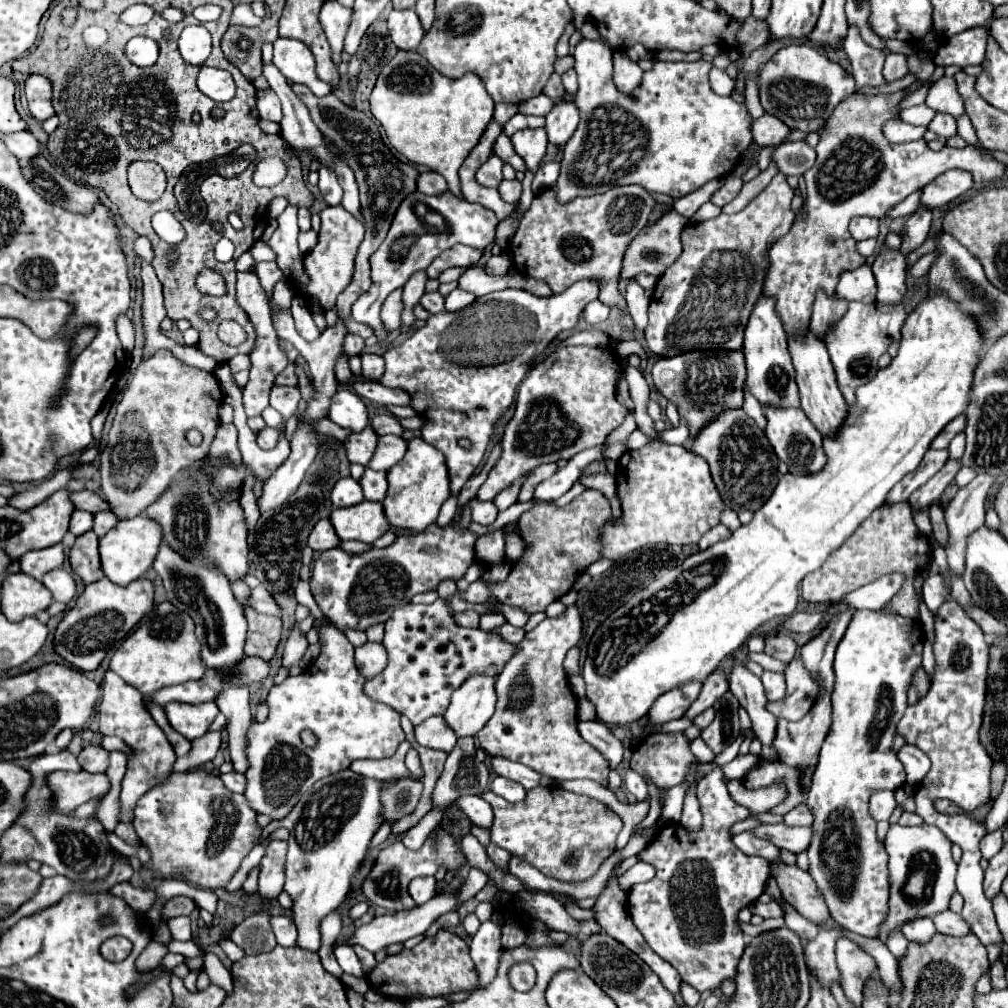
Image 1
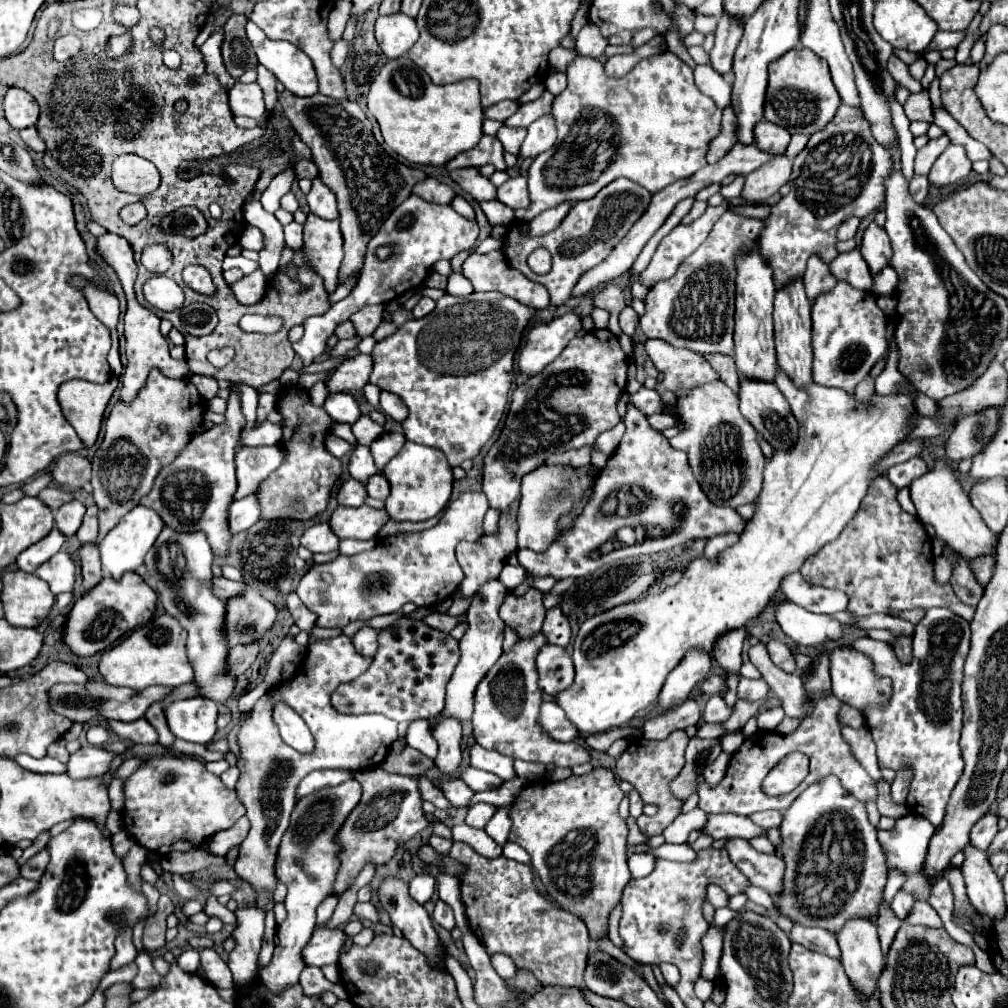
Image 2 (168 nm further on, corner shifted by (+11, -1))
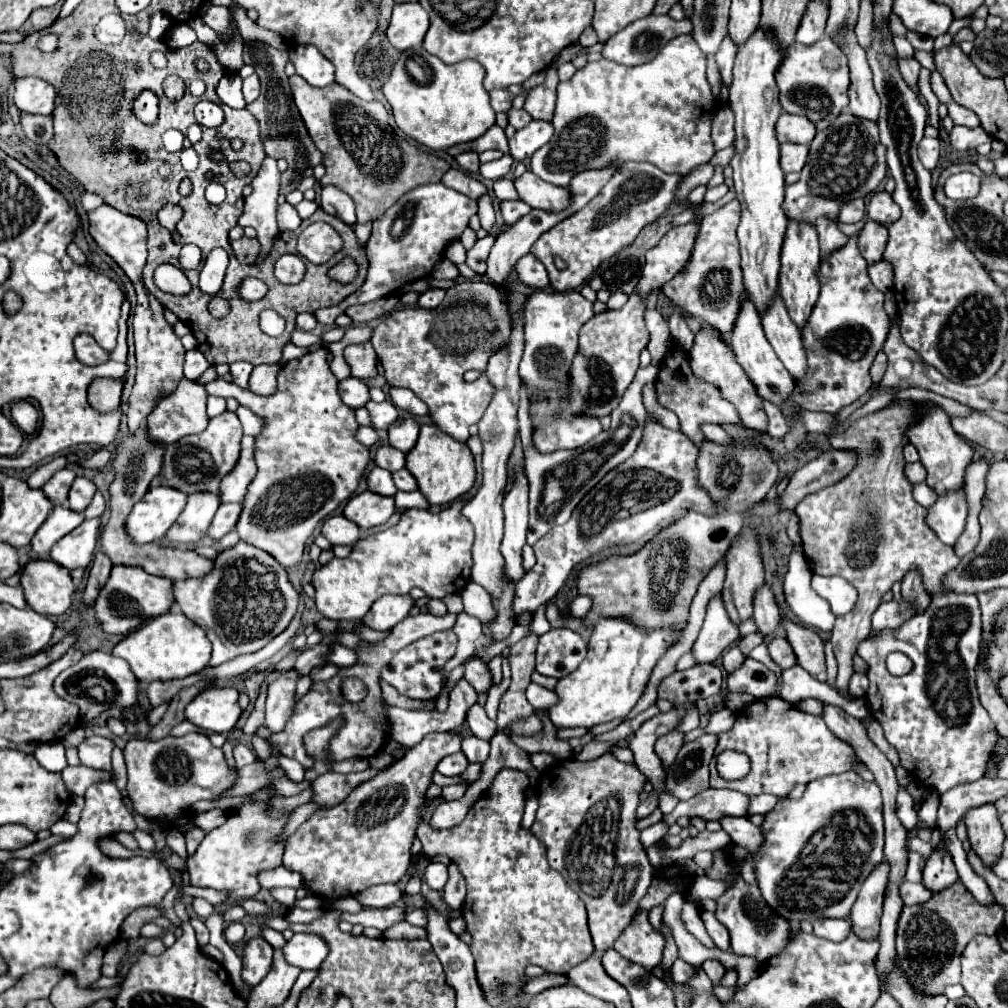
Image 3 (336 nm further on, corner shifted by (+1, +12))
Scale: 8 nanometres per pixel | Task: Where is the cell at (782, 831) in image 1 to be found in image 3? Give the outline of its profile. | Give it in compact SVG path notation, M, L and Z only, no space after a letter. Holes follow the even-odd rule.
M704 789L702 793L698 793L698 797L692 797L690 801L682 801L676 805L676 809L670 815L664 815L662 821L672 827L676 825L678 817L704 817L708 821L712 819L722 819L728 815L740 815L746 817L748 809L748 797L738 793L738 791L730 791L730 789Z

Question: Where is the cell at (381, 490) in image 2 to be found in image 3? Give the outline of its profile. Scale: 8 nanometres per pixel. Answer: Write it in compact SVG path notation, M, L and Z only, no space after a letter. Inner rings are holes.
M400 469L400 471L392 473L392 477L394 477L394 483L396 483L396 487L398 487L400 491L416 491L416 489L418 489L418 485L416 485L416 481L414 481L414 477L410 475L408 469Z

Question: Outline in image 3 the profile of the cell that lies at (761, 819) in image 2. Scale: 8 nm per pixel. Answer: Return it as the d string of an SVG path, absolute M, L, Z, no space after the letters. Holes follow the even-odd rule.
M758 795L758 797L750 797L750 813L760 813L760 815L766 815L768 811L774 809L774 805L778 803L778 797L774 795Z

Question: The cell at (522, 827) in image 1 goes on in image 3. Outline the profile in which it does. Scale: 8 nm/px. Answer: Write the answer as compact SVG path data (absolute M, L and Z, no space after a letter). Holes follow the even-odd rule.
M604 753L602 757L586 763L572 759L560 761L544 773L546 775L542 775L538 785L540 807L532 831L548 849L548 865L558 871L584 901L594 949L604 953L632 921L638 909L638 901L646 895L654 875L654 867L650 865L648 855L640 845L640 833L634 827L636 807L640 801L638 797L646 785L646 775L642 775L634 763L622 763L610 753Z

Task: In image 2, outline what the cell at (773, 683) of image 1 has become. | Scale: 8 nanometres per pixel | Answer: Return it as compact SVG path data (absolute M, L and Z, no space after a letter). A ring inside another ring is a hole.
M740 678L740 684L738 684L738 696L742 700L760 700L760 698L766 698L768 694L768 684L758 678L758 680L748 680L748 678Z

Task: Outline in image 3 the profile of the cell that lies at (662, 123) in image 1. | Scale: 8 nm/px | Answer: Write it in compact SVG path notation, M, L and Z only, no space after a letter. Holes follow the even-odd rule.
M692 35L676 37L658 53L658 57L654 57L654 61L638 67L624 67L600 59L578 69L570 81L558 85L556 109L550 121L554 137L532 155L530 171L560 187L566 187L576 173L606 167L612 159L620 159L620 163L648 161L666 173L686 175L714 155L714 143L710 139L712 113L716 113L716 103L712 105L710 83L706 81L706 55L698 49Z

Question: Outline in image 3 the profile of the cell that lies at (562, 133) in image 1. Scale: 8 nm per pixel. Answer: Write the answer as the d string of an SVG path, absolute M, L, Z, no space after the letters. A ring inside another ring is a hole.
M532 121L524 129L518 129L514 137L508 141L510 143L510 155L516 161L524 161L526 157L532 157L536 149L546 145L552 137L554 129L548 121Z

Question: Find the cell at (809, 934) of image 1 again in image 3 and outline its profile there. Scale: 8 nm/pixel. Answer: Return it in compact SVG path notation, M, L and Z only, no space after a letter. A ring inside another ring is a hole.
M818 919L814 921L814 935L830 941L844 941L850 933L850 921L848 919Z

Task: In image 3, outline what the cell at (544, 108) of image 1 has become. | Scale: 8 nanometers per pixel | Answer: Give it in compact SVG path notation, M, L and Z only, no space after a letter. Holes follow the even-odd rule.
M508 89L490 91L490 103L492 103L494 111L504 111L506 113L512 107L512 99L514 99L514 95Z

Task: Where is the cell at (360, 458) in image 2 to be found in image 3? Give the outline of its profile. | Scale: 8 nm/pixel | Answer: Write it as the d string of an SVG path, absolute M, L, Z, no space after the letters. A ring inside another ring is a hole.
M386 445L386 447L380 447L378 453L376 453L376 465L382 467L382 469L388 469L390 473L398 471L398 469L404 469L406 465L406 453Z

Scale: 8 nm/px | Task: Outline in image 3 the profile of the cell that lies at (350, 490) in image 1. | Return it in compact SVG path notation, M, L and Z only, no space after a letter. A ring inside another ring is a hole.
M380 467L370 471L368 489L378 493L378 495L390 495L390 497L394 497L398 493L398 489L396 489L396 485L392 481L392 473L386 471L386 469L380 469Z

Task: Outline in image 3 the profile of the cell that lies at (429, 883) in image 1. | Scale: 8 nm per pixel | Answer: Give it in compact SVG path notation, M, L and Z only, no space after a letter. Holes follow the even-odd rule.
M430 861L426 871L424 871L424 879L426 883L434 889L434 891L442 891L446 881L448 881L448 867L444 863L434 863Z

